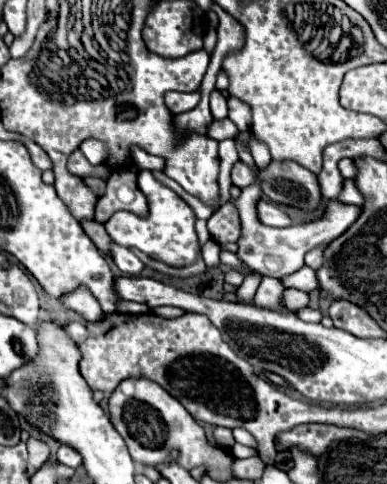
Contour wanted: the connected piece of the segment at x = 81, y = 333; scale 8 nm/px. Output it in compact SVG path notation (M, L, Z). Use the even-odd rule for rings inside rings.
M74 321L74 323L68 323L64 329L66 329L66 333L70 335L70 339L72 339L74 343L82 343L82 341L88 337L88 331L86 331L86 327L84 327L82 323L76 323L76 321Z

